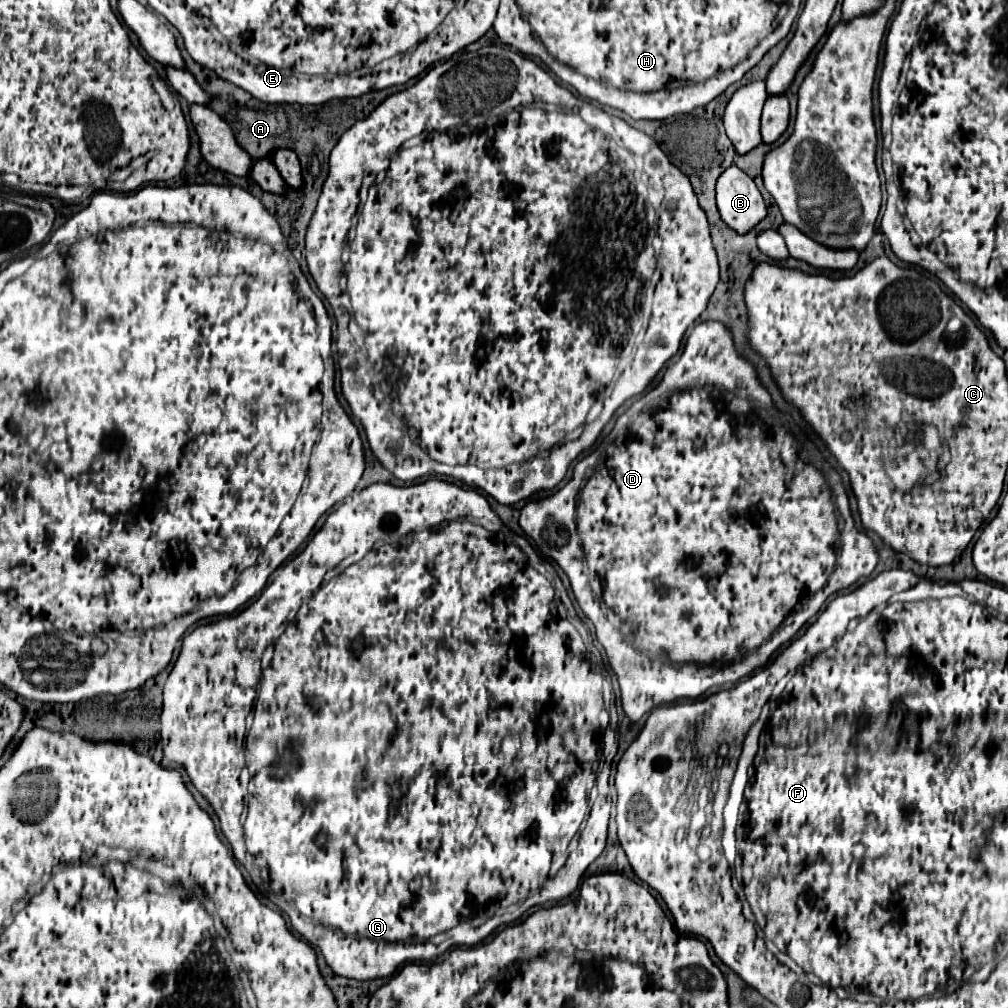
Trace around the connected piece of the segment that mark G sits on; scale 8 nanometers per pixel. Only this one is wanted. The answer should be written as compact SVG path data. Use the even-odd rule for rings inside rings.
M430 478L424 481L424 483L412 484L408 487L396 486L388 482L374 483L374 485L362 489L362 491L358 491L358 493L354 493L352 497L348 497L348 501L342 501L340 505L336 505L334 511L328 515L326 523L322 525L322 529L318 529L316 535L308 541L306 548L295 556L294 559L286 562L289 564L279 568L280 577L278 581L266 586L260 598L253 602L247 609L240 611L238 615L230 615L230 617L218 619L218 621L214 621L214 623L200 625L200 627L196 627L190 635L186 635L184 641L182 641L178 659L176 659L176 663L174 663L174 667L172 667L172 671L170 671L170 675L168 675L168 679L166 679L166 685L164 685L164 707L162 707L162 717L160 717L160 719L162 719L162 731L160 731L160 735L162 735L164 755L166 755L170 761L174 761L176 765L184 765L184 767L186 767L186 771L188 771L188 775L190 775L194 787L196 787L196 789L208 799L208 803L214 807L214 811L216 811L216 815L218 815L218 819L220 819L220 829L222 829L222 833L226 835L226 839L228 839L230 845L234 845L234 841L232 841L230 837L236 835L236 833L242 833L242 827L244 827L244 845L246 845L248 853L252 855L252 865L256 863L256 867L262 869L262 881L264 881L264 885L268 887L268 891L272 891L272 895L278 895L278 897L286 899L288 905L290 905L290 907L288 907L288 909L290 909L288 917L290 922L292 922L292 932L299 933L295 935L305 942L310 943L312 947L316 947L316 949L324 955L328 967L330 967L336 975L350 977L350 979L358 979L358 981L388 977L388 975L392 975L402 963L408 963L408 961L428 961L428 959L432 959L432 957L442 955L448 947L454 947L454 945L466 945L466 947L478 945L478 943L484 941L494 929L498 929L500 925L508 925L508 923L516 921L524 911L528 911L530 907L534 907L534 905L538 905L538 903L540 903L540 905L542 905L542 903L556 903L556 901L554 901L554 895L546 895L546 897L542 895L544 889L548 889L546 885L548 885L548 881L550 881L548 871L550 871L550 865L552 865L552 857L554 857L556 853L564 853L564 851L566 851L570 839L572 839L574 833L578 831L576 827L578 827L580 823L584 823L584 819L588 817L588 813L590 813L589 817L586 819L582 831L580 831L578 849L576 849L576 853L570 853L570 855L568 855L568 859L566 859L566 863L564 863L564 875L558 875L558 887L564 883L564 893L558 893L558 903L560 903L560 899L572 895L572 893L578 889L580 877L584 875L584 871L588 869L588 865L590 865L592 861L596 861L596 857L600 857L600 853L602 853L604 847L606 847L606 831L608 831L611 813L608 791L606 791L606 789L600 789L598 803L593 803L591 811L589 801L594 801L597 796L596 779L598 777L599 761L603 756L604 731L607 728L611 728L611 732L615 734L619 731L619 718L616 712L616 705L622 705L620 683L618 683L616 673L614 673L614 678L606 677L606 670L612 670L612 667L610 667L606 649L602 647L602 643L600 643L598 637L596 637L596 627L594 627L594 624L589 625L586 622L575 624L577 619L580 620L580 617L573 606L566 588L553 567L544 559L537 564L528 563L528 557L514 545L512 539L506 539L506 537L504 537L504 533L500 531L500 527L504 527L504 525L502 525L502 521L494 515L494 511L490 509L486 497L482 497L482 495L476 493L476 491L464 491L464 489L456 487L454 483L448 483L448 481L438 478ZM386 517L392 519L392 523L394 523L394 519L396 519L398 525L396 525L396 527L388 527L388 523L382 521L382 519L386 519ZM360 551L368 551L368 553L360 559L360 557L356 555L356 553L360 553ZM354 555L356 555L356 559L358 559L354 565L346 567L346 571L344 571L340 577L332 577L328 583L323 583L327 571L336 567L340 561L344 561L344 559L348 559L348 557L354 557ZM276 609L278 609L278 617L280 617L280 619L278 619L278 625L286 623L286 621L290 621L290 623L286 623L286 631L282 631L282 635L278 635L278 637L274 639L274 657L272 657L272 663L270 663L268 669L262 671L262 653L264 653L264 649L266 649L266 643L262 643L262 647L260 647L260 643L254 643L254 647L250 645L250 633L252 633L252 631L250 631L250 629L252 629L250 625L256 625L256 619L262 621L262 619L272 619L272 617L276 617L276 615L274 615ZM542 703L550 705L550 711L554 709L554 713L550 713L550 717L552 717L550 721L552 721L552 723L550 723L550 725L546 723L546 729L550 729L550 733L548 733L546 737L542 737L542 743L546 743L546 747L542 747L542 751L546 751L546 755L542 755L542 763L538 763L538 777L546 775L546 771L552 769L552 773L554 773L554 775L552 775L552 777L554 777L552 781L548 781L548 779L540 779L540 781L538 781L536 775L532 775L532 771L530 771L530 763L532 763L532 759L534 759L532 753L536 751L536 729L540 727L540 715L548 711L548 709L544 709ZM252 709L254 709L254 723L252 723L250 735L248 735L248 749L244 751L246 719L248 719L248 715L252 713ZM286 719L288 719L288 721L292 719L290 723L292 723L292 727L294 727L294 733L298 733L298 727L300 727L300 729L304 729L304 725L308 727L308 719L314 719L314 723L310 723L310 727L308 727L308 735L304 735L304 743L300 745L300 751L302 751L302 749L306 751L306 757L308 757L308 763L310 763L310 777L314 777L314 783L310 781L310 777L306 777L306 773L302 775L302 771L300 771L300 763L298 763L298 761L302 761L302 757L298 759L298 753L284 753L284 751L282 751L284 743L282 743L280 731L286 731ZM244 765L246 765L246 769L248 769L248 773L250 773L250 779L248 779L248 817L246 817L246 821L244 821L244 825L242 825L242 823L240 823L240 815L242 815L242 809L244 809L244 793L242 793L242 787L240 787L240 773L242 773ZM314 785L316 785L316 795L322 795L322 803L314 803L314 801L312 801L312 797L314 797L314 795L312 795L312 793L314 793ZM310 807L318 807L318 819L310 819L310 815L306 815L306 811L310 811Z

